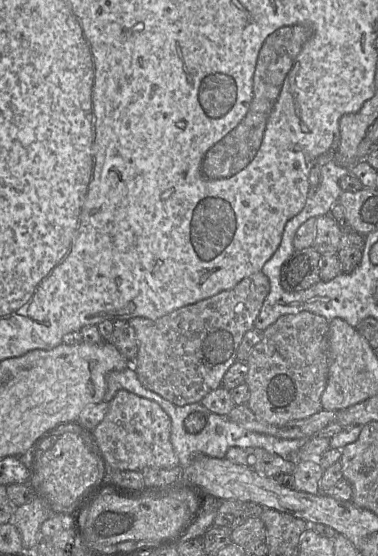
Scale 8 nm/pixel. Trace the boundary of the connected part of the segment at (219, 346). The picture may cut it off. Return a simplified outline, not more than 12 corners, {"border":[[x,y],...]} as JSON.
{"border":[[261,271],[128,320],[141,384],[178,406],[219,388],[270,291]]}

